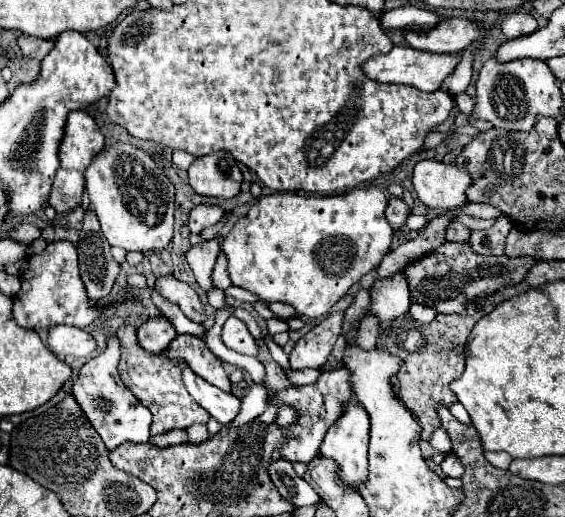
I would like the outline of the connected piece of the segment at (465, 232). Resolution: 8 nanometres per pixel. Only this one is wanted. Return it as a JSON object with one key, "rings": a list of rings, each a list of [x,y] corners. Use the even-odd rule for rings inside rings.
{"rings":[[[452,221],[446,229],[446,239],[448,241],[456,241],[456,243],[462,243],[462,241],[468,241],[470,239],[470,229],[458,221]]]}

